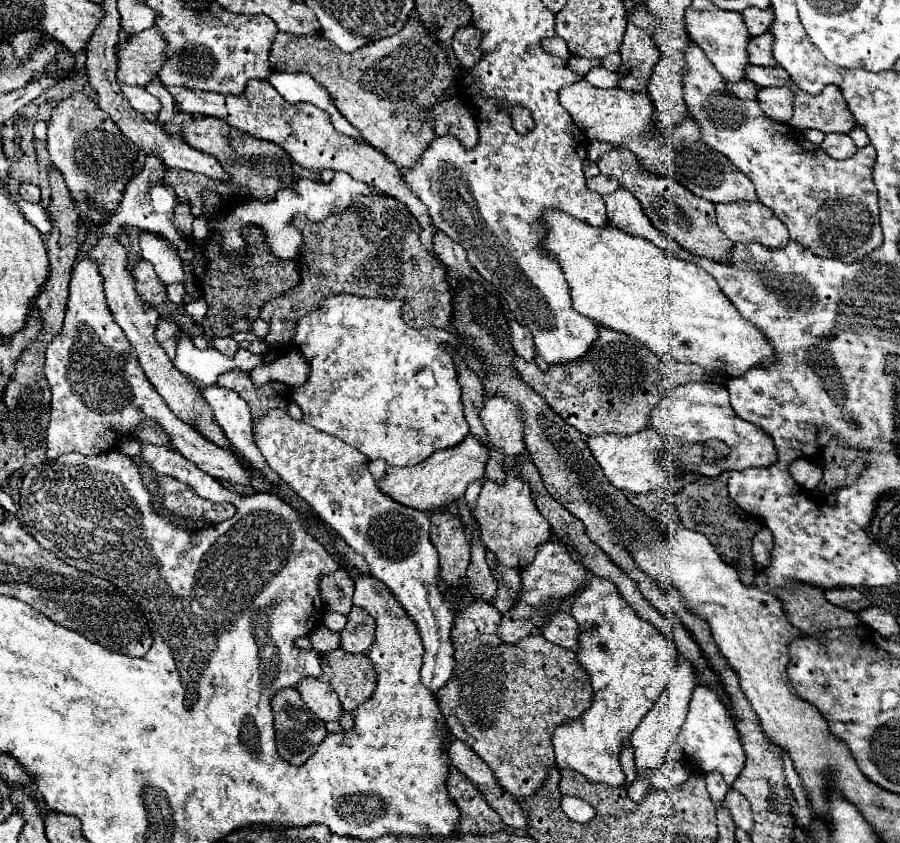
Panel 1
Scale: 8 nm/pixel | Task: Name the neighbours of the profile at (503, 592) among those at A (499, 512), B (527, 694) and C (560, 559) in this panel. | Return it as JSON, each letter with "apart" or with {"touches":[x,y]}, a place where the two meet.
{"A":{"touches":[508,566]},"B":{"touches":[495,608]},"C":{"touches":[521,584]}}

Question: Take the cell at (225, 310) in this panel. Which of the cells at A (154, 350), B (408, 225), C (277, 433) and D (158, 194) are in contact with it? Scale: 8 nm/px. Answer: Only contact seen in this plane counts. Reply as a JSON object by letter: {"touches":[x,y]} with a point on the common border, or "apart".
{"A":"apart","B":{"touches":[286,291]},"C":"apart","D":{"touches":[193,257]}}

